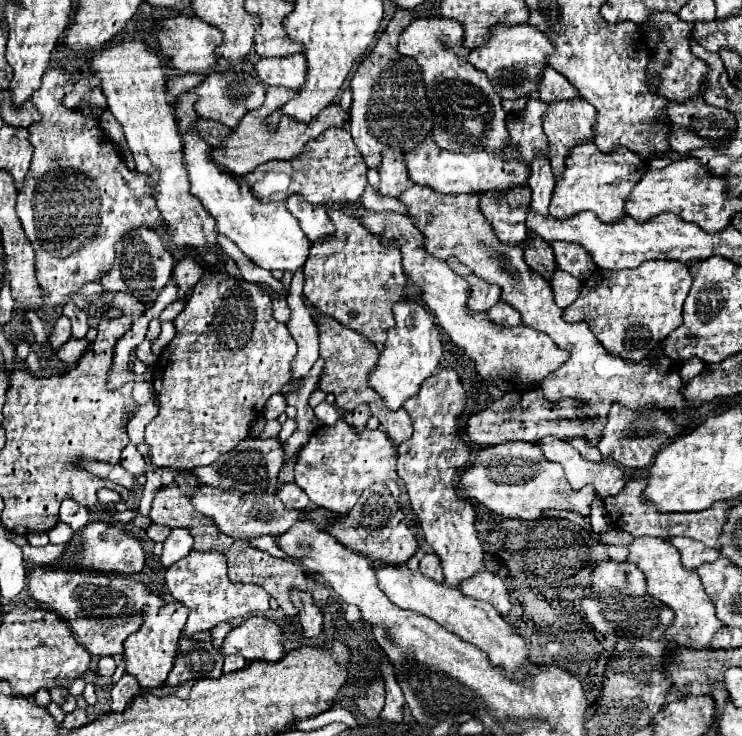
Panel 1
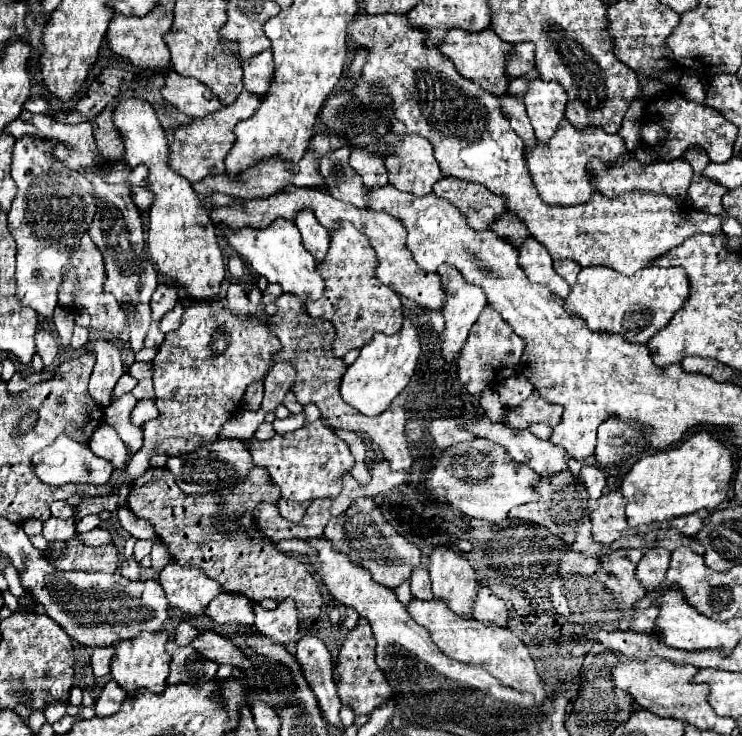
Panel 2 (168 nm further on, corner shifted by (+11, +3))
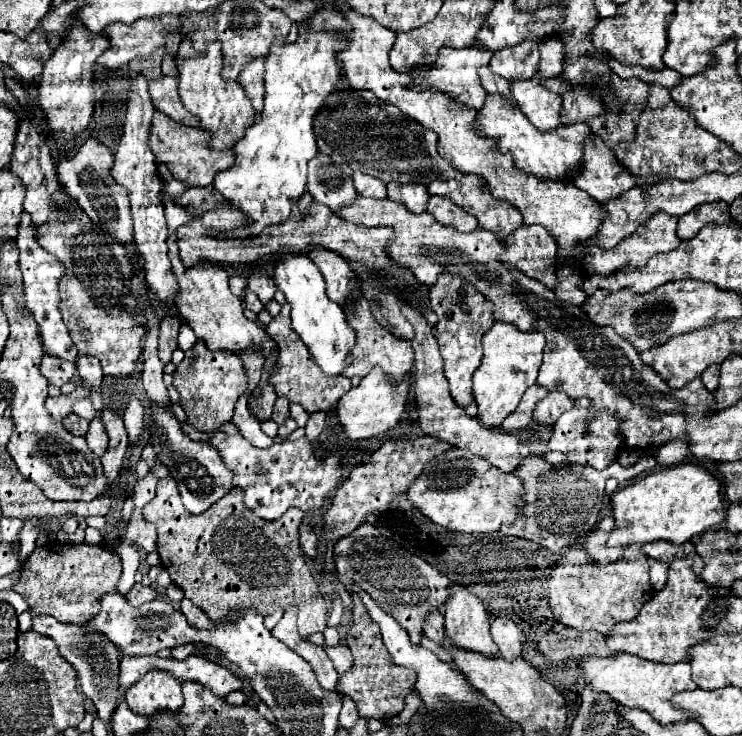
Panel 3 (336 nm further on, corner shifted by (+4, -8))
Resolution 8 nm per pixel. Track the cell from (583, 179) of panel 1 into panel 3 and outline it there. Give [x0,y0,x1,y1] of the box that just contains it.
[476,96,590,180]

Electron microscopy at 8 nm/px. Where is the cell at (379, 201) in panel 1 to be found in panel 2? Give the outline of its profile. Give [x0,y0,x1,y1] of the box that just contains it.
[321,147,367,207]

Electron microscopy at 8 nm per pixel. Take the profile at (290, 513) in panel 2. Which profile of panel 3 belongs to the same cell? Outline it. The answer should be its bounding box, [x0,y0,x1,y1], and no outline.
[300,524,320,560]

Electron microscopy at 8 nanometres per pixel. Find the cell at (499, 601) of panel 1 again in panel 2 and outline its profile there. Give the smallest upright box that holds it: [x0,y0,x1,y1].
[473,585,509,627]

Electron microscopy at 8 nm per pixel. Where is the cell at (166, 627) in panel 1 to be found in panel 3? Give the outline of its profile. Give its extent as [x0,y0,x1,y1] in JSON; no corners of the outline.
[126,670,184,718]

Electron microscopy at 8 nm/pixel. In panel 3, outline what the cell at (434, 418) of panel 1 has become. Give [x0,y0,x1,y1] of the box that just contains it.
[444,584,498,656]

